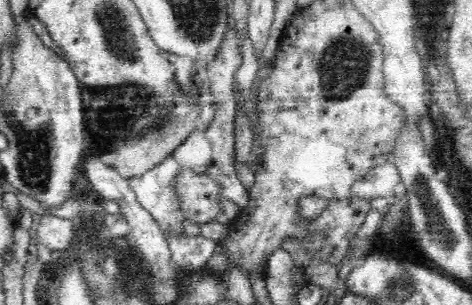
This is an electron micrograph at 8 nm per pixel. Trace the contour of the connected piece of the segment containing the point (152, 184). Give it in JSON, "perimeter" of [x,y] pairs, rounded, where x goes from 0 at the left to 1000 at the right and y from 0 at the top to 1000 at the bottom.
{"perimeter":[[[369,502],[333,534],[324,554],[275,587],[275,610],[294,669],[309,685],[339,748],[354,764],[367,757],[388,767],[390,692],[381,675],[369,600],[388,557]]]}

